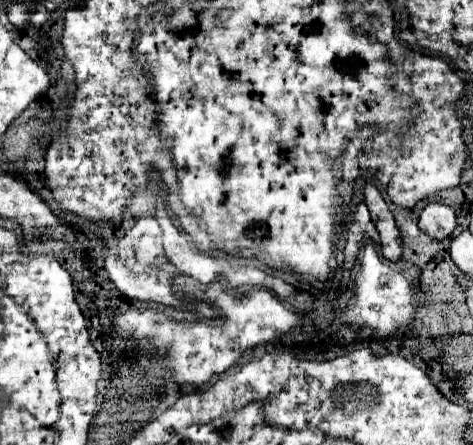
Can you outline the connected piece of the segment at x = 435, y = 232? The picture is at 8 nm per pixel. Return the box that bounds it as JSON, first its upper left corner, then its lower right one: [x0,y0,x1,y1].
[418,202,456,240]

